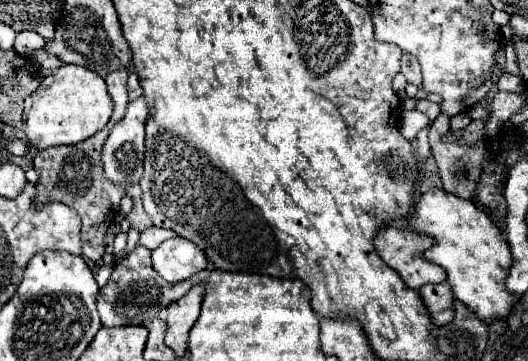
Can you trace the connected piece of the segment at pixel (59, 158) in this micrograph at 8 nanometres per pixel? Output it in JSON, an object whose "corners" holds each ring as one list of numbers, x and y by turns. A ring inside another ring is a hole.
{"corners":[[116,70,114,74,106,76,108,92,114,100,114,114,104,130,100,130,92,138,80,144,74,144,74,146,52,146,48,150,40,150,36,152,32,160,34,170,40,174,40,182,36,184,38,186,38,198,36,198,38,208,54,200,64,202,66,206,74,208,82,218,82,256,92,262,100,262,100,258,104,256,104,234,108,226,114,222,116,214,120,212,120,200,126,194,126,188,110,182,102,174,102,158,100,158,102,146,112,126,124,118,126,106,130,102,128,92,126,92,126,78,128,78,128,70]]}

